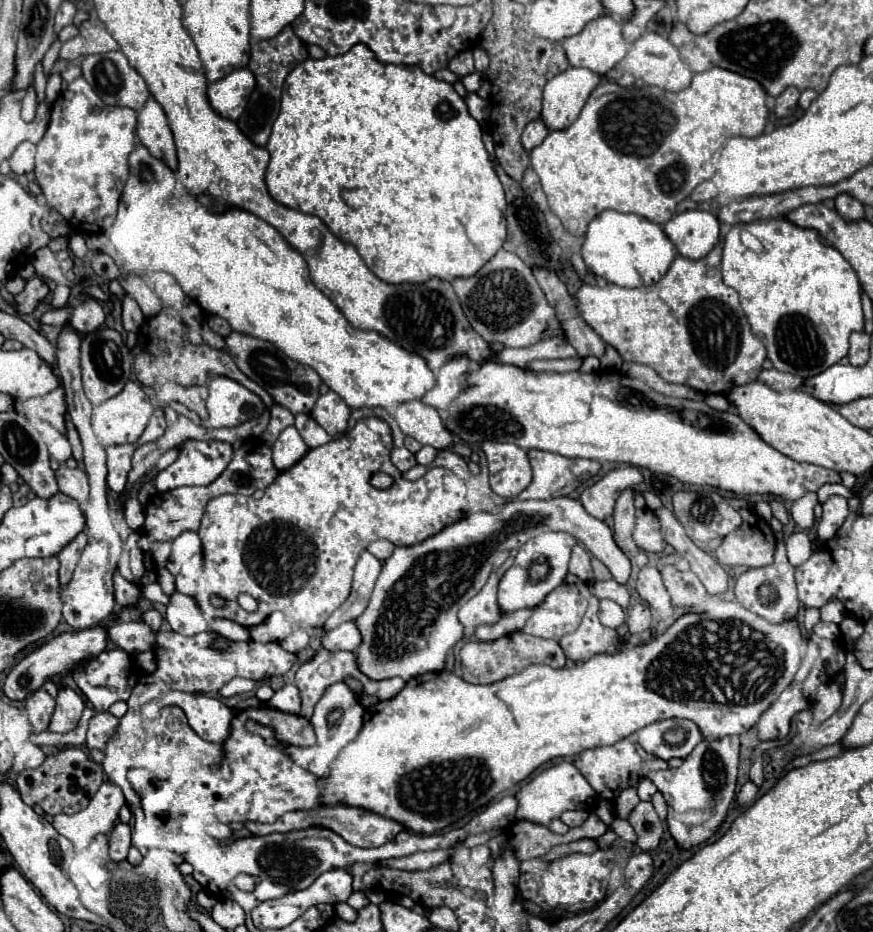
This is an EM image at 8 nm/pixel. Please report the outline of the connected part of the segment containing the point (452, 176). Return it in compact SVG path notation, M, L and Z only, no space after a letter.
M356 45L348 53L338 57L306 59L304 63L296 65L290 71L282 91L280 115L274 121L266 149L270 153L270 163L266 169L266 185L272 199L290 209L320 217L340 241L346 241L358 249L360 257L366 261L366 265L370 265L370 269L374 269L374 273L378 273L378 277L382 277L382 281L390 281L398 285L398 283L424 283L430 277L438 277L444 281L472 277L484 267L484 263L488 263L496 255L498 249L502 249L506 241L504 189L494 173L488 151L484 149L480 125L474 117L468 115L464 99L454 91L450 83L434 79L432 75L424 73L420 67L378 63L372 51L368 51L364 45Z

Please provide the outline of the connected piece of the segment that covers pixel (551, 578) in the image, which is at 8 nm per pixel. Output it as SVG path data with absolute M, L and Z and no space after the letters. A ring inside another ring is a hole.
M542 533L530 539L526 545L520 547L514 565L504 573L498 587L498 607L502 613L514 613L518 609L534 609L538 607L546 595L556 589L564 577L568 575L568 561L570 551L576 545L576 539L570 533ZM536 567L542 567L542 577L536 579L532 573Z

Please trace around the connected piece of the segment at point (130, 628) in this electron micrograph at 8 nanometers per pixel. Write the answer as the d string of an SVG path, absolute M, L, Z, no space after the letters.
M144 621L132 623L116 623L108 629L108 637L126 653L138 655L154 647L154 633Z

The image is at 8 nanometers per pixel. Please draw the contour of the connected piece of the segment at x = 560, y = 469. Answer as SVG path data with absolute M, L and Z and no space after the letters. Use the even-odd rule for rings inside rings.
M530 449L528 457L530 457L534 479L532 479L530 487L518 495L518 499L552 499L572 479L576 481L578 477L582 477L586 473L594 475L602 467L598 461L568 459L568 457L548 453L548 451L538 451L538 449ZM576 461L580 463L580 467Z

